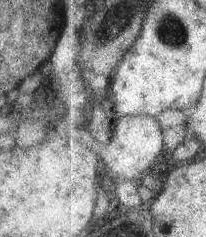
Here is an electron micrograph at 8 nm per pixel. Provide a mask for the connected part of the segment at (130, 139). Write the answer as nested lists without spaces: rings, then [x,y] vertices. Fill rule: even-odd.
[[[126,115],[115,122],[112,142],[108,145],[101,143],[94,137],[88,137],[88,145],[92,147],[106,162],[109,175],[118,176],[120,181],[132,181],[140,184],[146,172],[154,168],[156,158],[165,149],[165,136],[161,122],[155,116]]]

